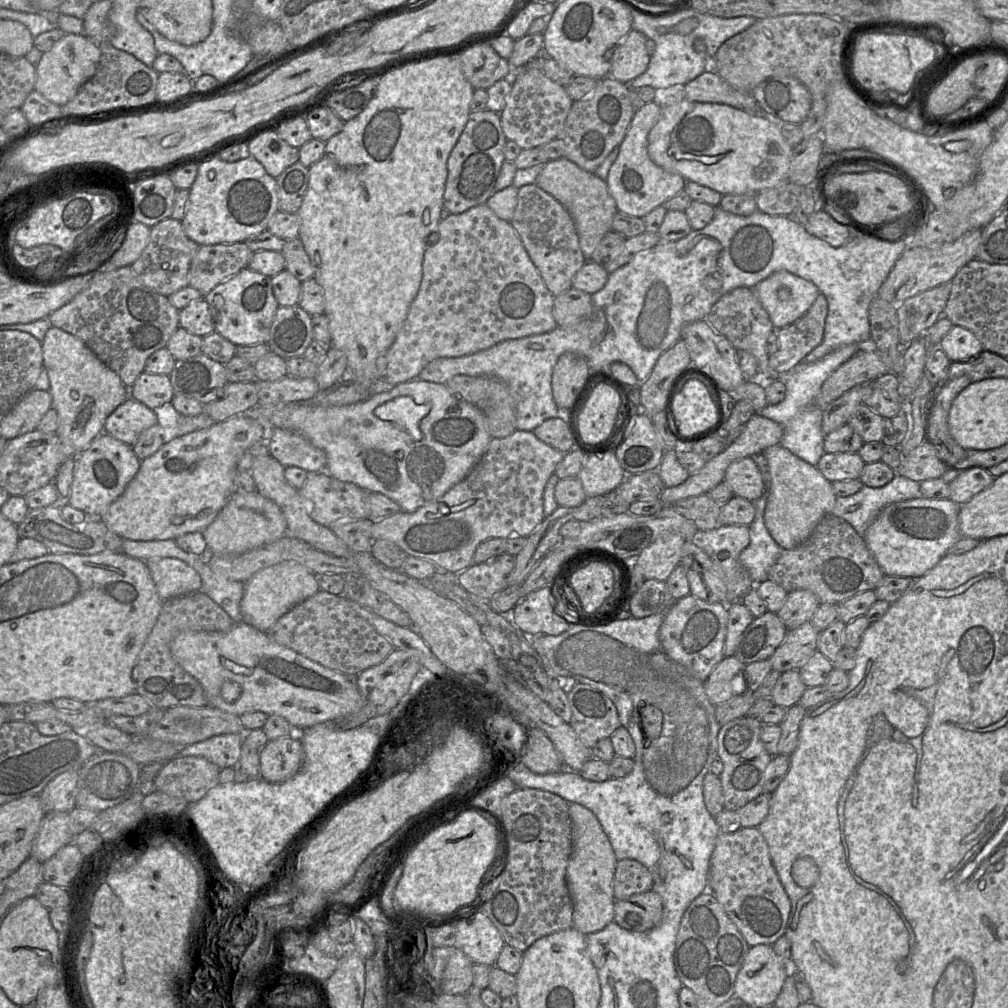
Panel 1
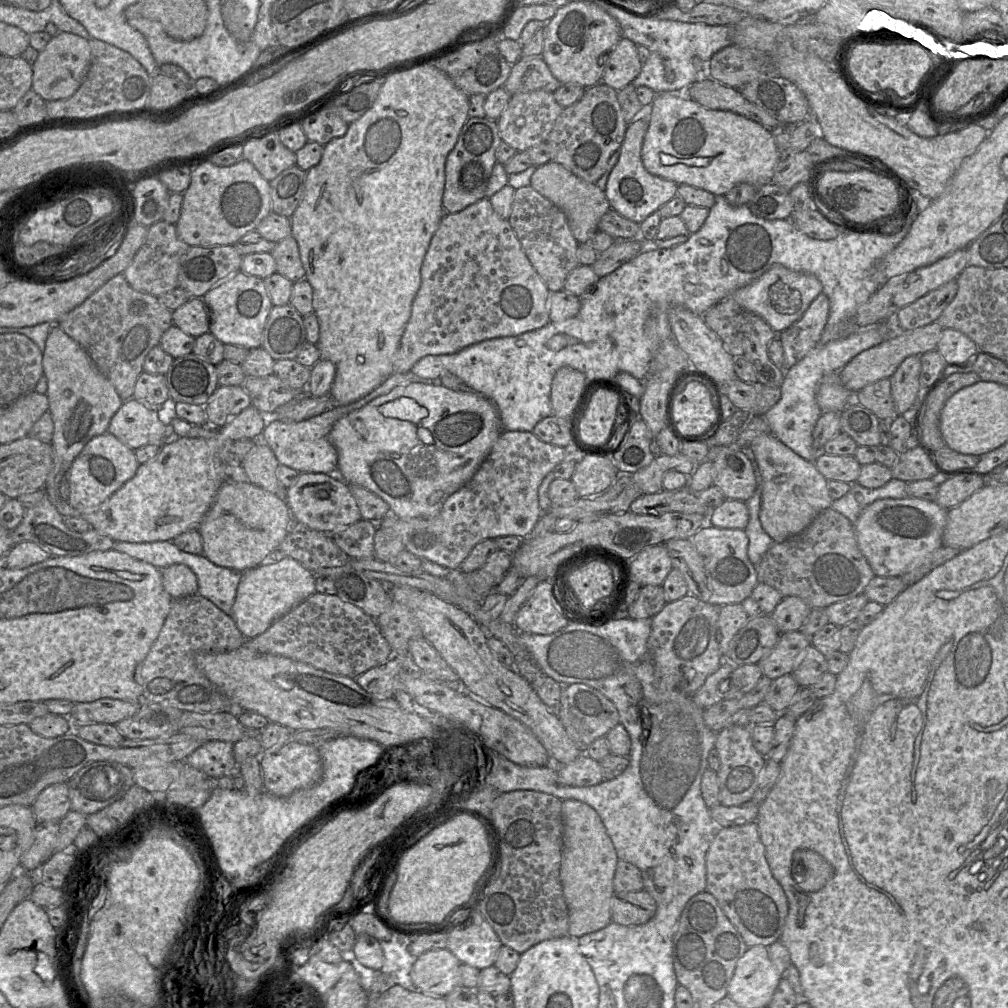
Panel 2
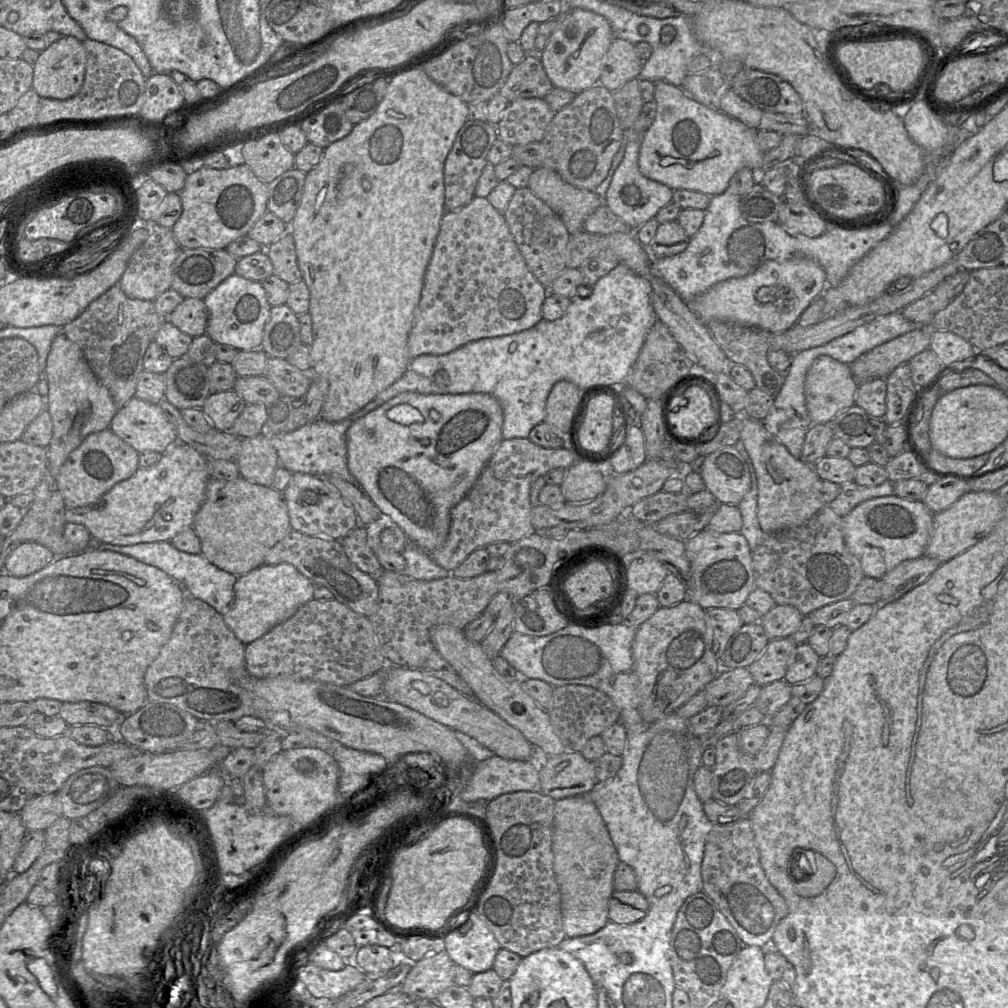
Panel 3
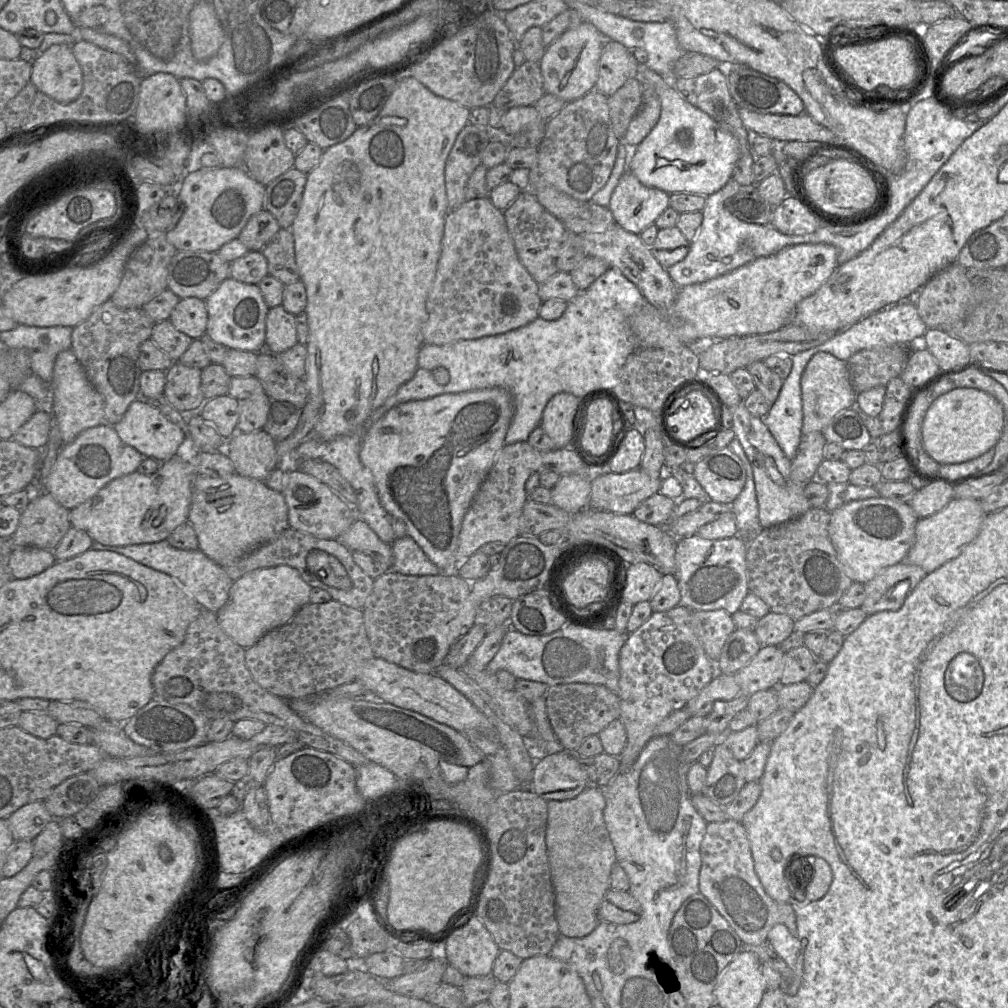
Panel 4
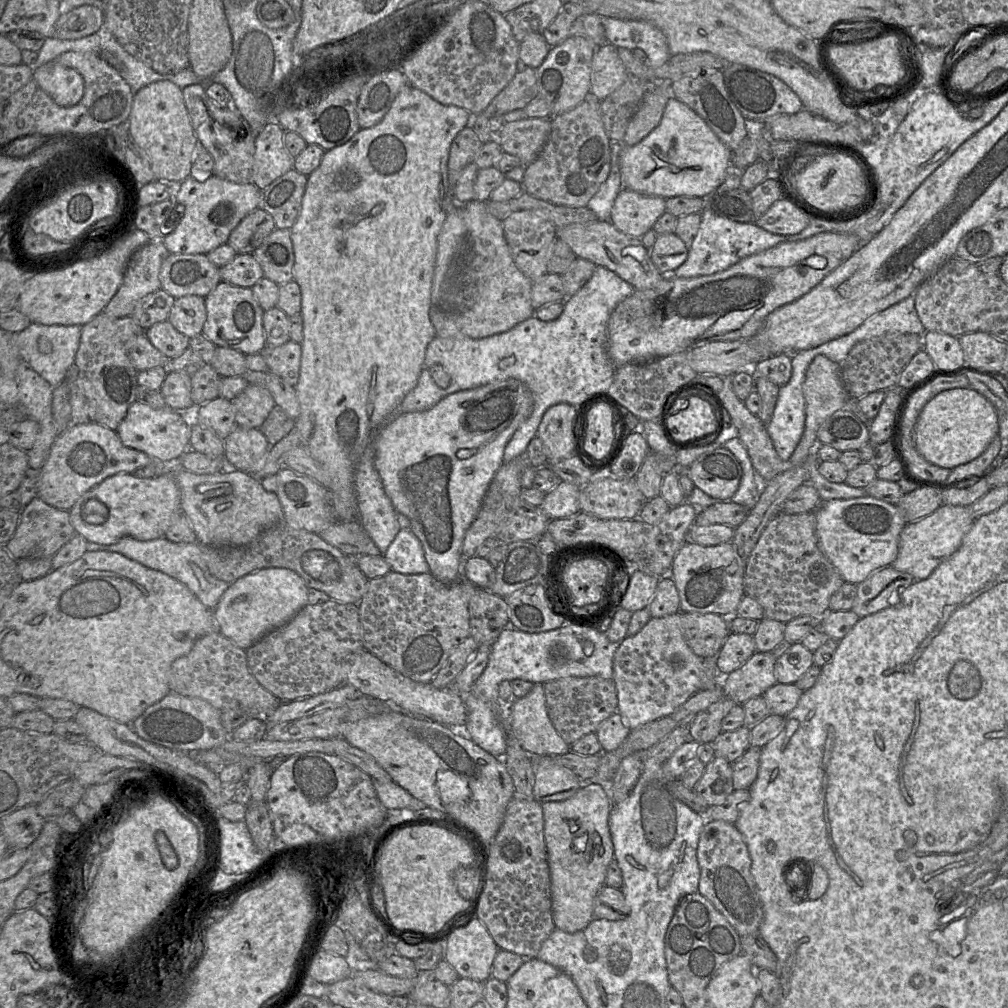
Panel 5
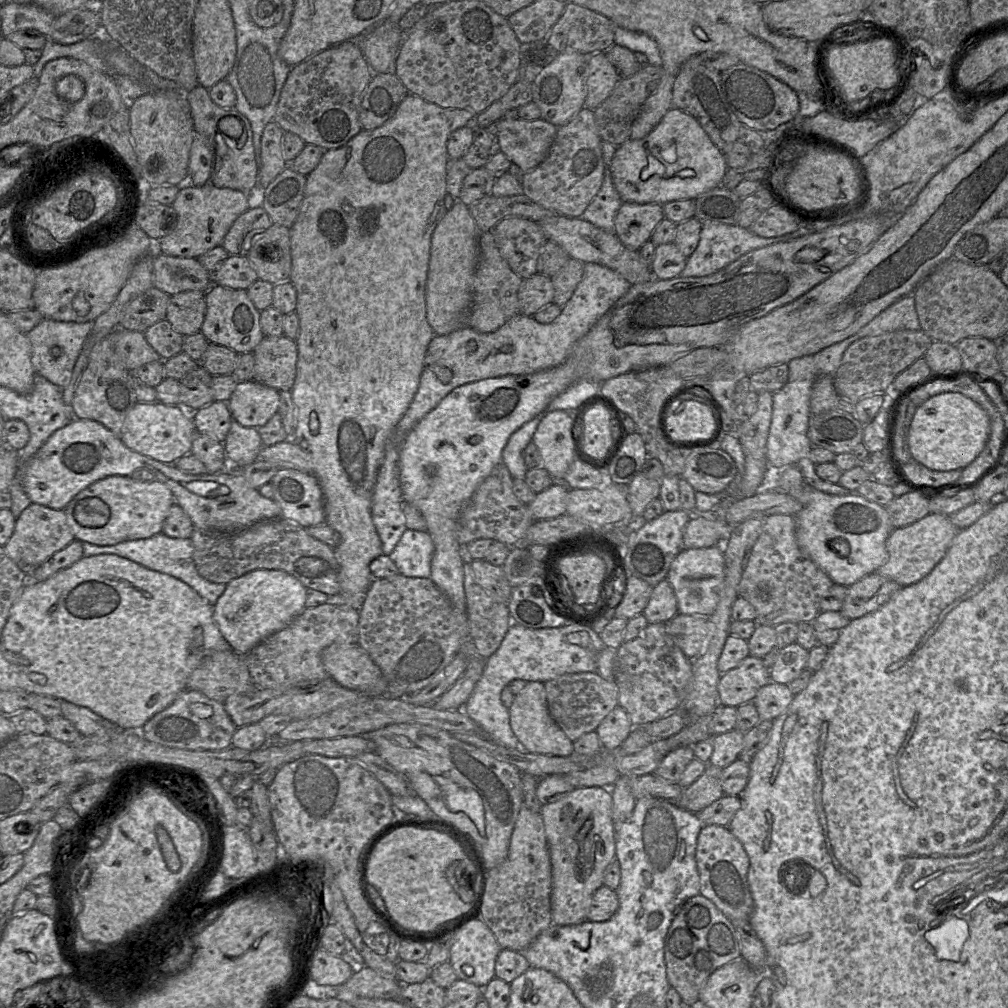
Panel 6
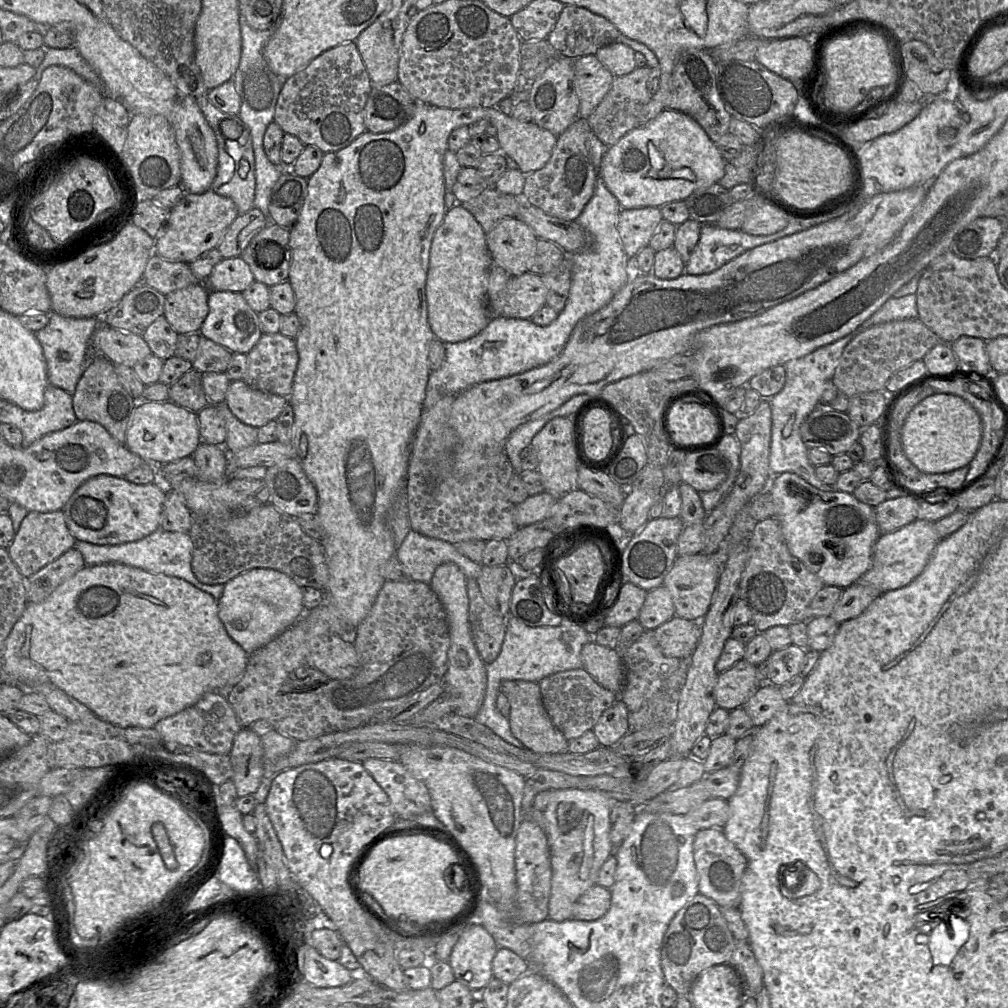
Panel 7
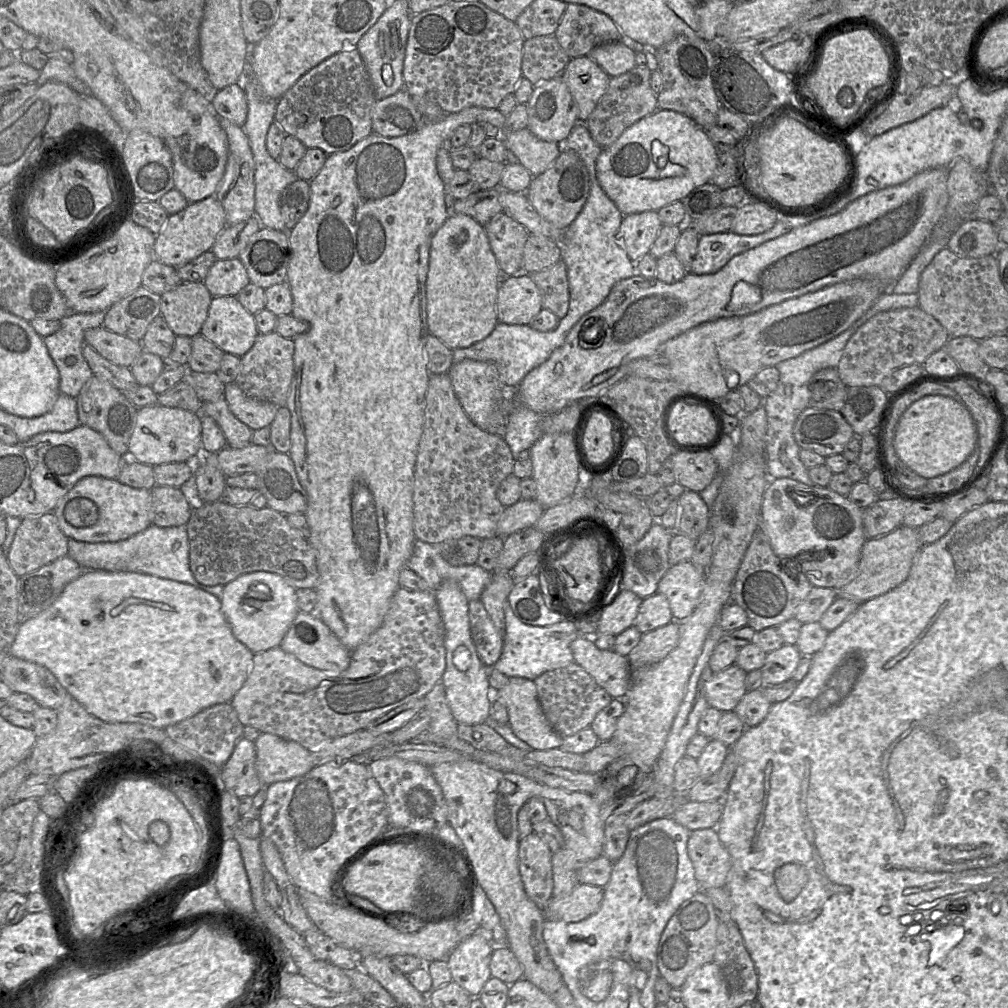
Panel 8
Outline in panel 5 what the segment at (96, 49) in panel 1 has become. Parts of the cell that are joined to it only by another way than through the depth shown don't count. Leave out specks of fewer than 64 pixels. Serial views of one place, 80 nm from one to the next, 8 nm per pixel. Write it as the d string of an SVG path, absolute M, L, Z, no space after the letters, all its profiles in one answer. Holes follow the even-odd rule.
M50 61L34 69L33 80L60 106L74 106L84 95L82 75L56 61Z

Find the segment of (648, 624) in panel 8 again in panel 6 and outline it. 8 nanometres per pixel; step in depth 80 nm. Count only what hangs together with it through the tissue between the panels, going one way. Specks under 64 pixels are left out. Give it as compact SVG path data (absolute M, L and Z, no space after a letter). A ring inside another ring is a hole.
M666 578L653 587L649 601L642 614L648 624L665 623L678 614L677 599Z

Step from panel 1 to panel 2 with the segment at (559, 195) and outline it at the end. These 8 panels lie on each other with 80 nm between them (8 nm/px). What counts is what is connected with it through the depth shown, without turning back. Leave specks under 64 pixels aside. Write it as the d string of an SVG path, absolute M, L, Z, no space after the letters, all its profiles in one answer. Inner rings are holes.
M550 161L536 168L530 186L561 209L569 223L572 235L579 243L585 243L598 231L598 222L611 209L606 194L596 183L587 182L563 165Z

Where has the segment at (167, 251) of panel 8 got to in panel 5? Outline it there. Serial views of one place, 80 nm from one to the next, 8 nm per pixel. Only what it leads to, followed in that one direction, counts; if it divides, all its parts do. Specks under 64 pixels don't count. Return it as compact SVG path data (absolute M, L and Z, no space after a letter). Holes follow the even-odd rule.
M214 174L204 181L189 176L179 184L169 184L173 189L174 206L176 217L175 230L166 235L162 242L171 254L208 254L222 244L227 243L231 232L241 220L251 211L261 206L261 190L254 183L235 183Z

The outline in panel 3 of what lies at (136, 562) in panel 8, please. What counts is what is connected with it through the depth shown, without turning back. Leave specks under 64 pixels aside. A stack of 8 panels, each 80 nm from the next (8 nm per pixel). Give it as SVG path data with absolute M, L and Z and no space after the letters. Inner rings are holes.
M170 541L139 543L130 546L98 544L93 550L114 551L159 568L184 588L187 597L204 601L222 615L230 609L234 600L234 584L238 576L219 569L208 562L201 554L194 555L179 551Z

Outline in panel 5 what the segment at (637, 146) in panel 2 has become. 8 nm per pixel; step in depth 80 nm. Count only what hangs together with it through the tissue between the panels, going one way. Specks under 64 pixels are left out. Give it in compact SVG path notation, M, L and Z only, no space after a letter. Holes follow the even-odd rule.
M622 188L613 203L609 221L624 234L641 238L665 212L665 198Z

